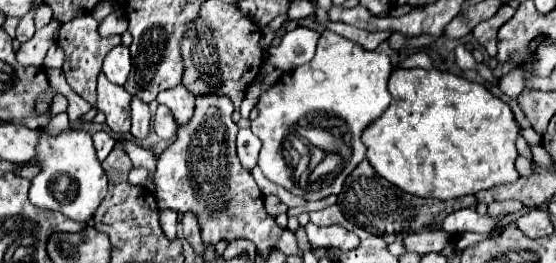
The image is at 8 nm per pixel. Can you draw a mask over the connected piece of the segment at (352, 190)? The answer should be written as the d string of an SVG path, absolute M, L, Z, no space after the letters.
M366 159L348 175L346 187L338 195L338 207L344 209L350 223L386 239L386 241L396 239L396 235L412 235L412 233L424 233L424 231L440 229L442 221L452 211L456 211L460 207L470 207L474 203L476 203L476 199L472 195L470 197L460 197L460 199L448 199L448 201L424 199L424 197L410 195L410 193L406 193L398 187L392 187L386 179L378 177L376 171L372 169L372 165Z

